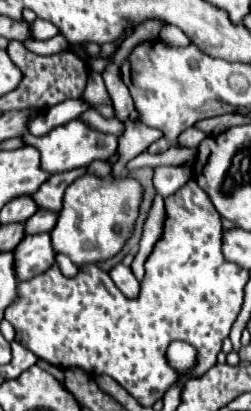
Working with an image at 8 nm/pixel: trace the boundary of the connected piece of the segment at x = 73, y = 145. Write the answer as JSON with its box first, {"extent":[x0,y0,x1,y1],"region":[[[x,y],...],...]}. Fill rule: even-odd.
{"extent":[25,120,117,174],"region":[[[71,120],[63,126],[57,126],[45,136],[27,136],[25,134],[25,140],[27,140],[27,144],[35,146],[41,152],[41,170],[45,170],[49,174],[85,168],[95,160],[107,160],[117,150],[117,136],[91,130],[81,120]]]}

